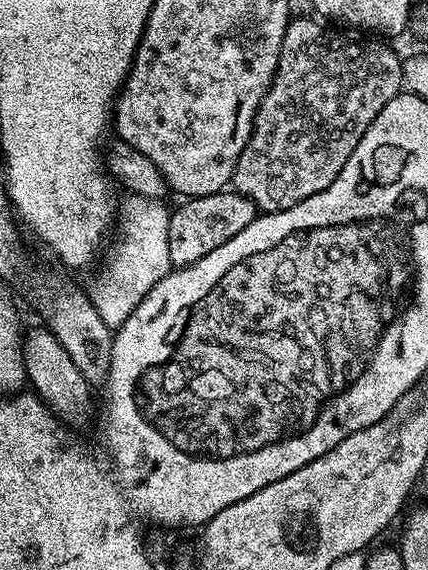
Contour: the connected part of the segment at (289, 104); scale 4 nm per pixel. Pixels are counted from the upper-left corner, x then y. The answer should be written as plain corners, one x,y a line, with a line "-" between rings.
290,19
279,50
279,66
253,119
253,133
233,171
232,187
262,213
282,212
303,202
303,198
311,198
311,194
319,194
319,190
327,190
343,170
347,158
351,158
355,146
359,146
359,138
375,122
379,110
403,88
402,57
380,44
377,41
380,39
356,40
333,28
324,28
320,19
314,19

